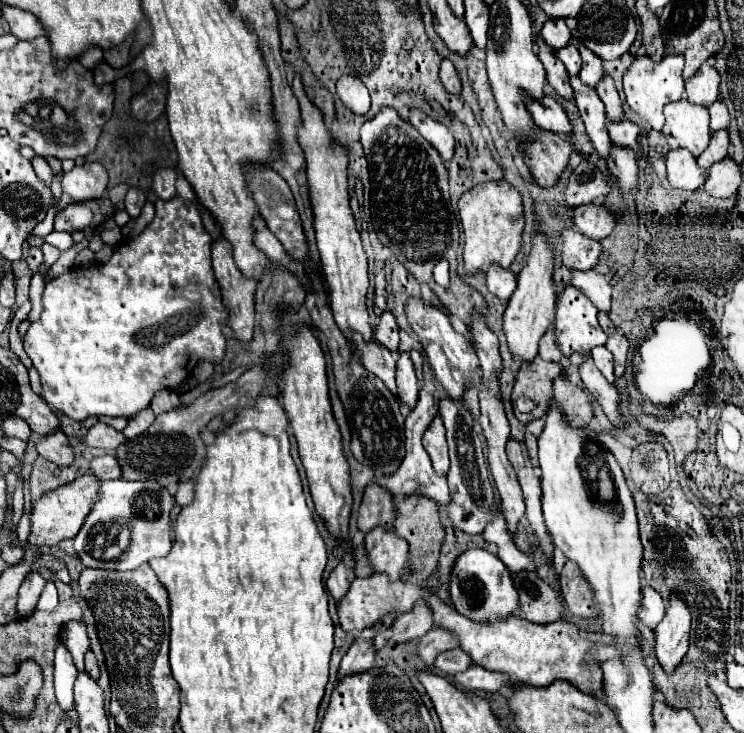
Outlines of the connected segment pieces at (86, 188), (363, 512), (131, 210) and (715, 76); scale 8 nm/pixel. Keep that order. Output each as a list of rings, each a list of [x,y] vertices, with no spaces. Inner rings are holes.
[[[86,162],[82,166],[74,166],[62,178],[62,190],[70,194],[74,202],[100,198],[106,186],[108,186],[108,172],[100,162]]]
[[[370,482],[366,486],[360,510],[358,510],[358,528],[362,532],[370,532],[374,526],[384,526],[392,530],[396,520],[396,506],[392,494],[382,488],[378,482]]]
[[[131,187],[129,188],[124,200],[125,210],[131,218],[137,218],[140,215],[146,201],[147,198],[142,190]]]
[[[702,64],[692,78],[686,80],[686,96],[694,104],[710,106],[718,98],[720,74],[712,64]]]

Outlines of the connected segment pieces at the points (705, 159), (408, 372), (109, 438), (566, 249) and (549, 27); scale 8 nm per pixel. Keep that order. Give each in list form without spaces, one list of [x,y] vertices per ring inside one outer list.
[[[718,130],[718,132],[712,134],[712,140],[710,140],[708,148],[698,156],[698,164],[702,168],[710,168],[718,160],[722,160],[726,156],[726,152],[728,152],[728,132]]]
[[[400,350],[398,366],[396,366],[396,384],[398,384],[398,398],[404,408],[404,414],[414,408],[418,400],[418,378],[414,374],[414,366],[408,352]]]
[[[98,422],[96,426],[92,426],[88,430],[88,434],[82,438],[84,444],[92,446],[92,448],[104,448],[104,450],[116,450],[120,444],[126,442],[124,434],[114,430],[112,426],[104,424],[104,422]]]
[[[576,228],[566,230],[562,236],[560,262],[572,270],[588,270],[594,268],[602,252],[602,244],[580,234]]]
[[[550,18],[550,20],[542,26],[542,38],[544,38],[554,50],[558,50],[558,48],[564,48],[564,46],[570,42],[572,34],[570,34],[568,26],[564,24],[564,18]]]

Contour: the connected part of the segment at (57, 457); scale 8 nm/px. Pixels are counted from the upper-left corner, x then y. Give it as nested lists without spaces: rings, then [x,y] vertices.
[[[56,430],[54,434],[50,436],[44,436],[40,438],[40,442],[36,444],[38,448],[38,454],[50,462],[54,462],[56,466],[64,468],[64,466],[70,466],[74,462],[74,450],[66,438],[64,432]]]

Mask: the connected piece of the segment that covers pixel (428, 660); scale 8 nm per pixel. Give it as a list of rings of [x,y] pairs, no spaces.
[[[442,626],[440,628],[434,628],[430,630],[428,634],[424,634],[418,642],[418,654],[422,658],[422,662],[426,666],[432,666],[432,662],[436,660],[436,656],[440,652],[446,652],[446,650],[454,650],[458,648],[460,642],[456,636],[452,636],[452,632],[446,632]]]

